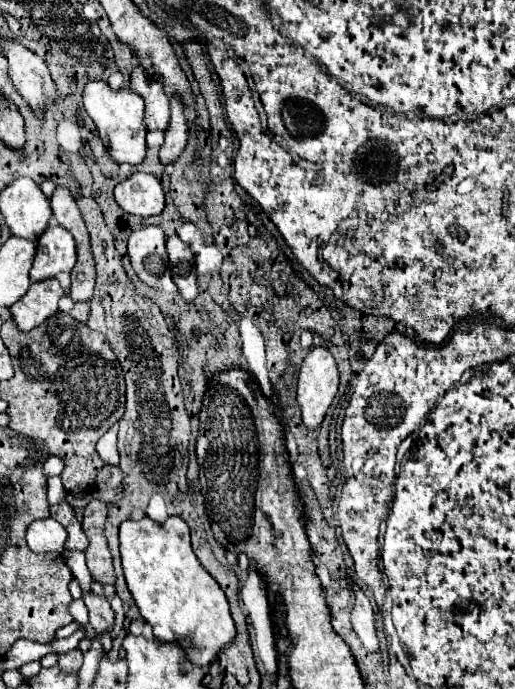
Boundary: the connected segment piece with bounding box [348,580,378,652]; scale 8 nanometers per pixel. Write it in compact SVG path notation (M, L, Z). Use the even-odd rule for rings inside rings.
M352 580L348 582L348 590L354 594L354 606L350 614L350 622L354 632L358 634L360 642L364 644L366 650L378 652L378 638L376 638L376 626L374 626L374 608L370 600L366 598L364 590L354 584Z

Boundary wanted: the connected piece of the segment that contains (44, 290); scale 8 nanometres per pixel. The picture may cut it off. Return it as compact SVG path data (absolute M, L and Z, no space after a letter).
M56 278L34 282L28 294L12 304L12 320L20 332L30 332L30 328L40 326L44 320L58 312L58 300L64 296Z

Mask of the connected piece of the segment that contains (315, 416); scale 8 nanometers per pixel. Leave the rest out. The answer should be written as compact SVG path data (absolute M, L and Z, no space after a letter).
M324 346L312 348L298 372L298 406L302 412L302 422L308 428L318 428L324 420L338 392L338 368Z

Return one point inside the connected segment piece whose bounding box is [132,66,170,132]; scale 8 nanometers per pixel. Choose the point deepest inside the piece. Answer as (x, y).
(157, 111)

